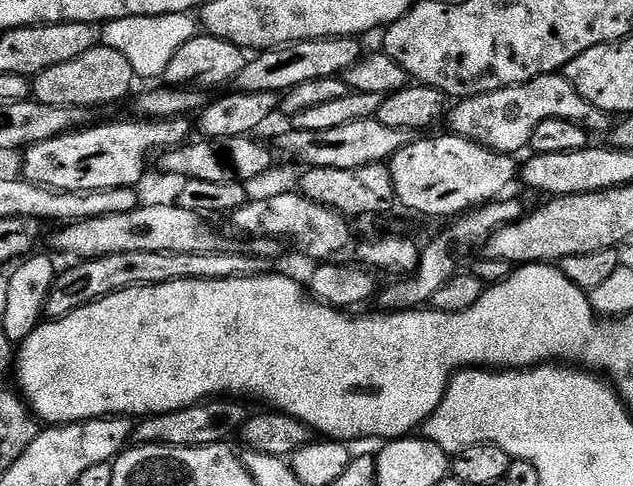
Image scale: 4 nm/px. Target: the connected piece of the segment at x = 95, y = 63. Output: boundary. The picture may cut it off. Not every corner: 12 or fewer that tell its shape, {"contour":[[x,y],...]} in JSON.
{"contour":[[100,44],[34,75],[41,104],[91,110],[121,101],[137,79]]}

